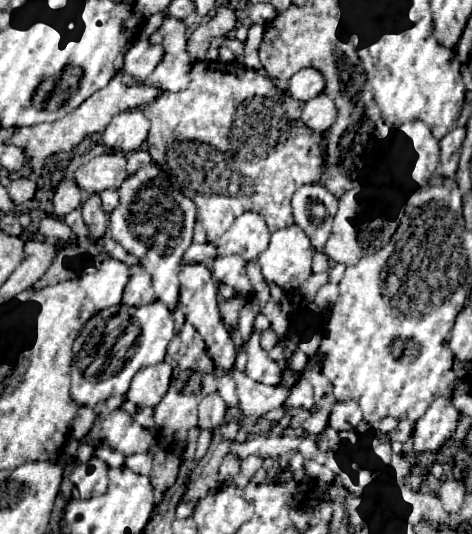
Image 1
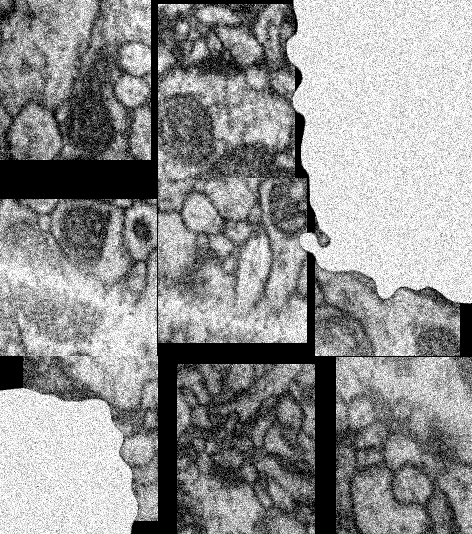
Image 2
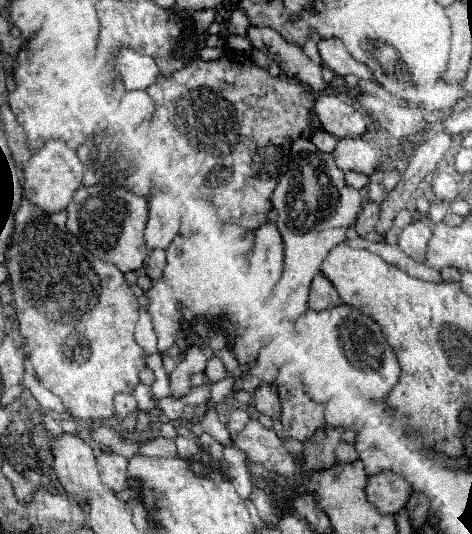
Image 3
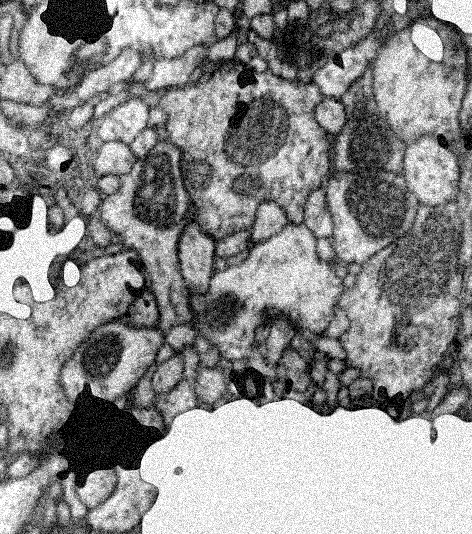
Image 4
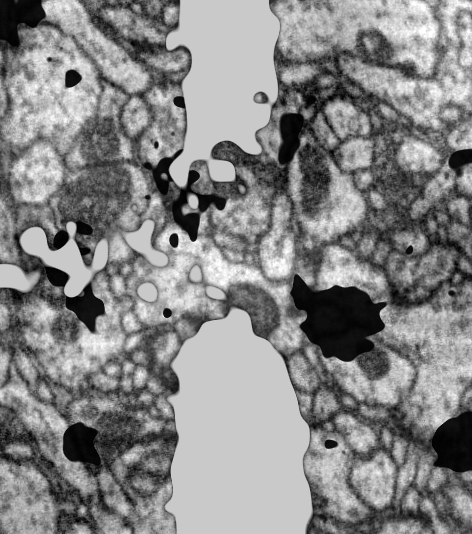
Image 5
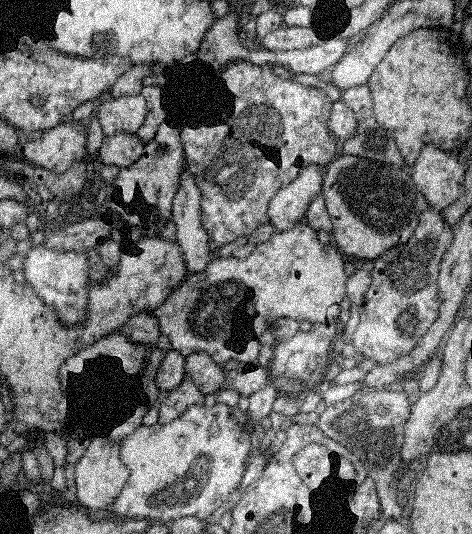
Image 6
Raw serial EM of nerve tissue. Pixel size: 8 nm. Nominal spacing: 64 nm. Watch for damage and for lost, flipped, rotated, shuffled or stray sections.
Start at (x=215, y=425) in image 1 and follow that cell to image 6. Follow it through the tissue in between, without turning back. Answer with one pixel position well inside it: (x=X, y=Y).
(x=209, y=378)

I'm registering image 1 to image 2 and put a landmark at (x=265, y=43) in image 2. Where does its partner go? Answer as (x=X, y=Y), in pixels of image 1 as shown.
(x=175, y=43)

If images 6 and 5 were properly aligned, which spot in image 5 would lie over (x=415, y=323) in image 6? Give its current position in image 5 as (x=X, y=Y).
(x=56, y=323)

